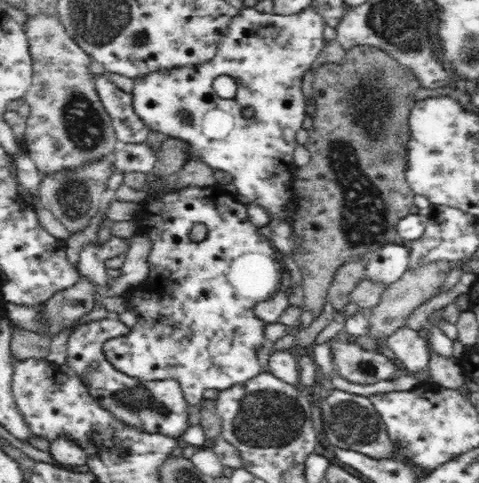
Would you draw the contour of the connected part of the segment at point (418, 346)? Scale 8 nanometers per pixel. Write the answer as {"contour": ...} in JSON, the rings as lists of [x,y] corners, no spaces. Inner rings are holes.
{"contour":[[[404,326],[386,338],[385,343],[408,371],[421,372],[429,364],[428,343],[422,332]]]}

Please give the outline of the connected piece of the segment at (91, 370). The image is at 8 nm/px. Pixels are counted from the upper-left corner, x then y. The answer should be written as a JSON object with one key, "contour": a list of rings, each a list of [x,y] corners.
{"contour":[[[111,317],[106,320],[97,320],[88,322],[74,327],[68,339],[68,359],[70,373],[75,374],[88,389],[89,395],[106,410],[109,410],[116,421],[121,424],[128,425],[129,428],[137,429],[137,432],[144,432],[148,434],[163,434],[165,437],[178,438],[181,436],[188,426],[188,407],[184,400],[184,393],[180,389],[180,383],[174,379],[166,379],[161,381],[143,381],[139,378],[134,378],[125,375],[120,370],[116,369],[105,358],[102,353],[102,346],[104,342],[127,335],[131,330],[130,327],[122,324],[116,317]]]}

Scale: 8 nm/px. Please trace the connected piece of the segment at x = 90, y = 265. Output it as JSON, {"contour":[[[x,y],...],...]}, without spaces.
{"contour":[[[113,235],[107,241],[104,242],[92,241],[91,243],[86,243],[81,248],[79,254],[79,274],[81,276],[85,276],[92,284],[94,284],[96,291],[104,293],[108,289],[107,284],[109,278],[109,276],[106,275],[107,267],[104,262],[108,260],[108,258],[114,258],[124,252],[127,252],[130,243],[131,241],[129,239],[119,238]]]}

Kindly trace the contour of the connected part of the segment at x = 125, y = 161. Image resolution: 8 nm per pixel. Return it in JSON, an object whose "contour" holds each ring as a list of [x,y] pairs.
{"contour":[[[146,143],[126,144],[123,150],[113,153],[117,172],[150,173],[157,160],[157,152]]]}

